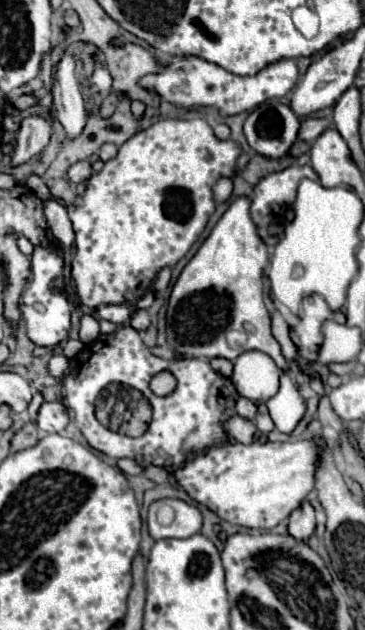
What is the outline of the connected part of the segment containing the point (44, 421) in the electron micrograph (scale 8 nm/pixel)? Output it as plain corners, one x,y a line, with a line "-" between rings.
44,402
38,410
38,418
36,418
38,430
50,432
50,434
62,432
68,422
70,422
68,410
62,402

